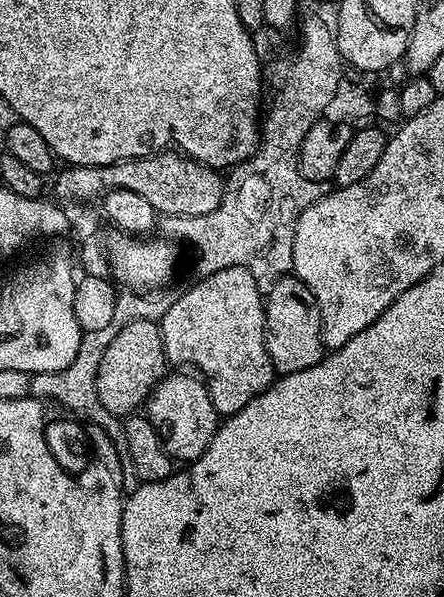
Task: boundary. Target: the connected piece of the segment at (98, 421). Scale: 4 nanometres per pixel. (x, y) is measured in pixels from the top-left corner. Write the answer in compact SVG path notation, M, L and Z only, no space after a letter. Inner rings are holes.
M146 294L119 295L116 314L112 318L112 322L108 322L108 326L104 326L104 330L83 332L80 350L76 350L76 358L72 358L72 362L68 366L64 366L64 370L40 372L29 377L29 395L33 399L49 400L55 404L60 404L66 409L67 413L73 414L83 422L100 426L100 430L104 430L104 434L108 434L112 446L116 446L116 454L122 471L122 491L126 494L133 492L140 481L138 475L134 473L132 458L128 458L128 446L124 442L124 430L122 429L123 421L119 417L113 416L108 410L104 410L104 406L100 406L100 398L96 394L94 379L98 373L103 350L108 346L108 342L112 342L112 338L116 338L116 334L120 334L123 326L130 320L150 318L155 315L153 313L154 304L150 299L151 297Z

